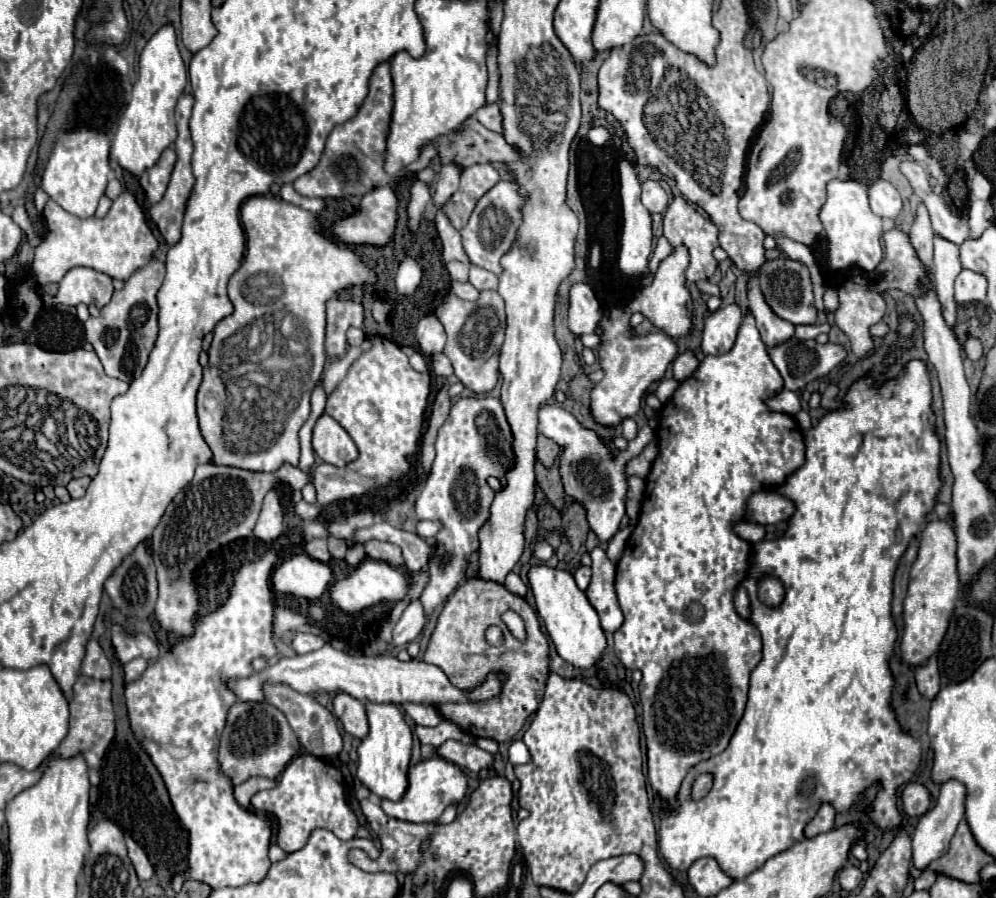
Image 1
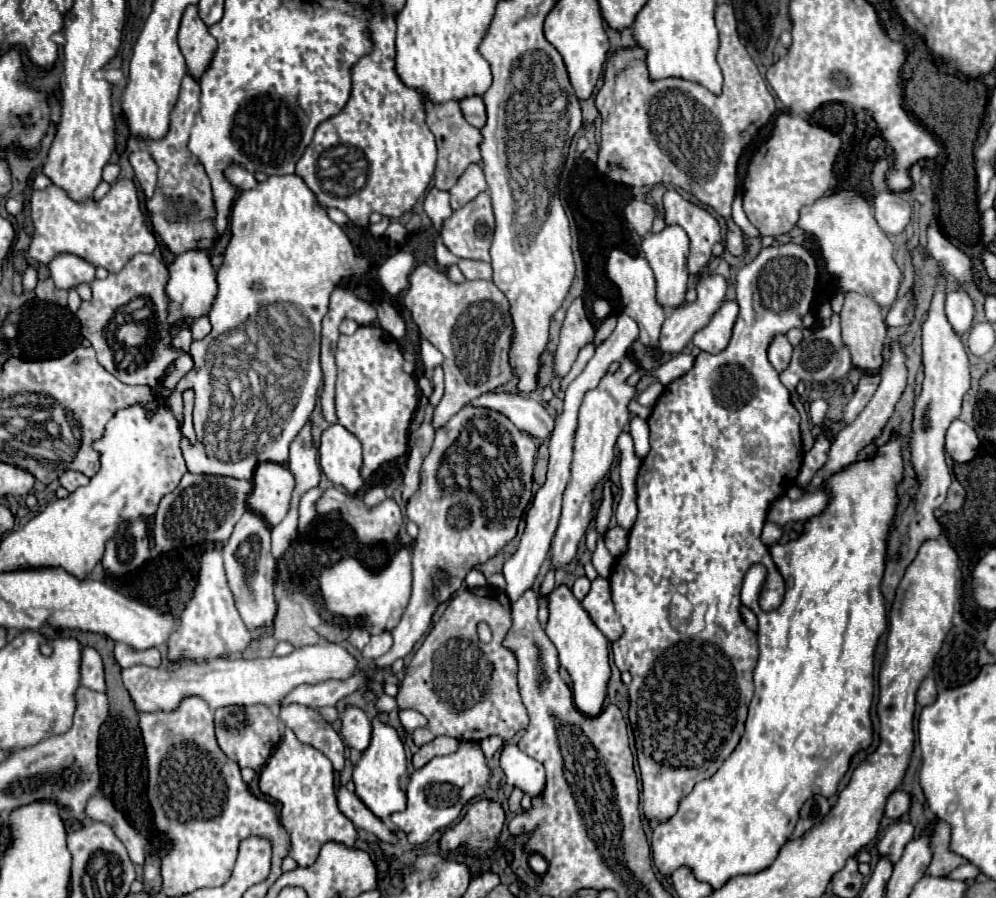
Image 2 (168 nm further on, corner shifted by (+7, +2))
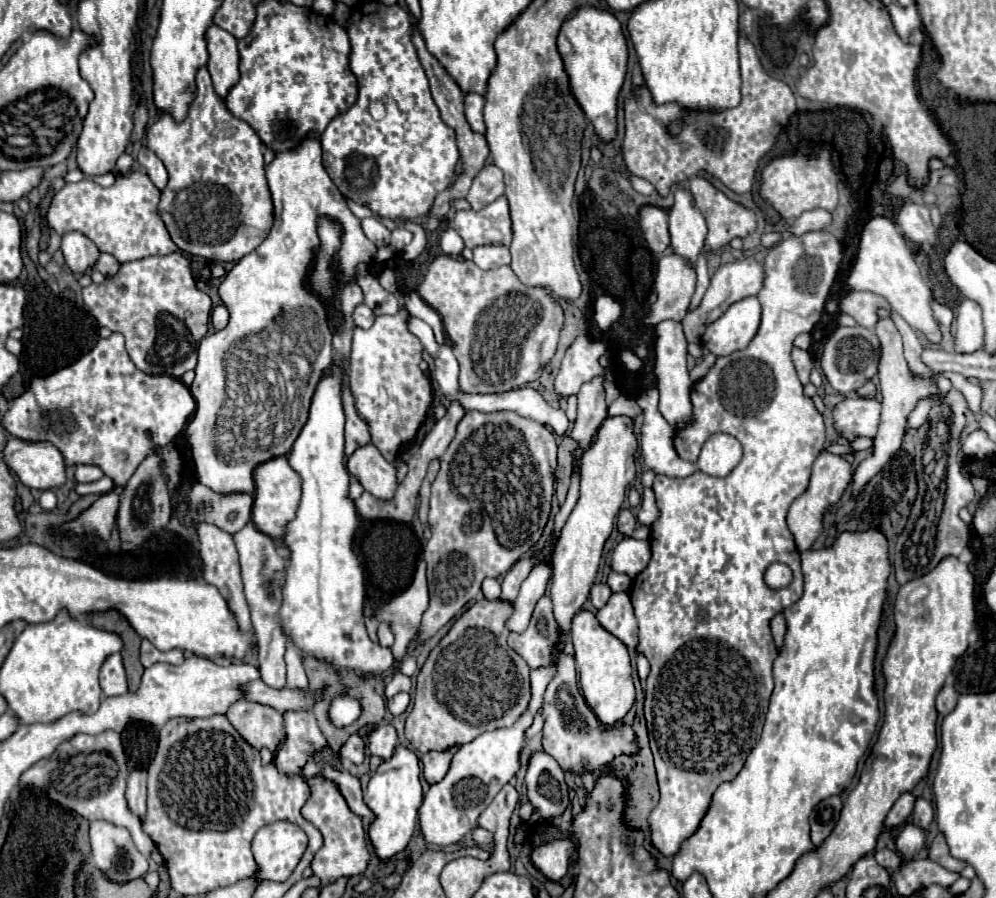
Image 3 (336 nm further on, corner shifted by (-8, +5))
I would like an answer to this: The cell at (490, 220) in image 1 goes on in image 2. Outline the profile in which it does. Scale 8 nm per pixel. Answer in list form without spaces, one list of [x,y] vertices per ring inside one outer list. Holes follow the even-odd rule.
[[[488,191],[454,211],[440,235],[448,251],[456,257],[490,261],[488,251],[494,235],[494,213]]]

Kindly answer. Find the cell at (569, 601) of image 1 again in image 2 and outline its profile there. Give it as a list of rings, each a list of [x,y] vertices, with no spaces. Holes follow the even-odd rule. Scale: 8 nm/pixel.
[[[558,585],[548,593],[548,623],[544,627],[546,635],[554,643],[558,651],[560,665],[572,677],[572,693],[574,703],[584,715],[598,715],[604,705],[606,685],[610,679],[610,663],[608,663],[608,639],[590,619],[582,603],[572,595],[566,585]]]

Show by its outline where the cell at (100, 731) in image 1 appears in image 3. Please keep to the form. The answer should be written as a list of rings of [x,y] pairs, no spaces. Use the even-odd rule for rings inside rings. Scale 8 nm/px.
[[[107,730],[95,736],[89,734],[73,736],[69,742],[61,744],[51,758],[39,760],[35,766],[31,766],[21,776],[21,786],[41,790],[51,800],[57,800],[59,804],[63,804],[69,810],[75,810],[87,820],[107,820],[111,824],[125,826],[131,832],[137,850],[149,858],[155,846],[153,840],[141,830],[139,818],[135,818],[135,814],[131,814],[127,806],[125,800],[127,776],[129,768],[121,736],[113,730]]]

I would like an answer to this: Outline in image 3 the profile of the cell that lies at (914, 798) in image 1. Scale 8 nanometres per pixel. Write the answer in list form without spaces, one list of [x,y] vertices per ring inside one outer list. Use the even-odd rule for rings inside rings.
[[[909,792],[901,794],[899,800],[889,810],[889,814],[887,814],[885,822],[883,822],[883,830],[891,830],[895,826],[905,824],[911,818],[911,814],[913,814],[913,804],[915,804],[915,796],[913,794],[909,794]]]

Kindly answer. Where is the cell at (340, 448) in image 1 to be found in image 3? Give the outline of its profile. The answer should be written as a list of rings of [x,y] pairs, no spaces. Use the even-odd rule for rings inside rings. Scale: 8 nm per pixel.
[[[373,444],[359,448],[349,460],[347,470],[357,476],[363,488],[379,500],[391,500],[397,490],[397,470]]]

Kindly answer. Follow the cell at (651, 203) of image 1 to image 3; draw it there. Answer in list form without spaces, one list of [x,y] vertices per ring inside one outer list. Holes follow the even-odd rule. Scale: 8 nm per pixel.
[[[643,206],[639,212],[639,222],[643,236],[653,252],[661,254],[663,250],[669,248],[671,238],[669,238],[669,220],[665,210],[655,206]]]

